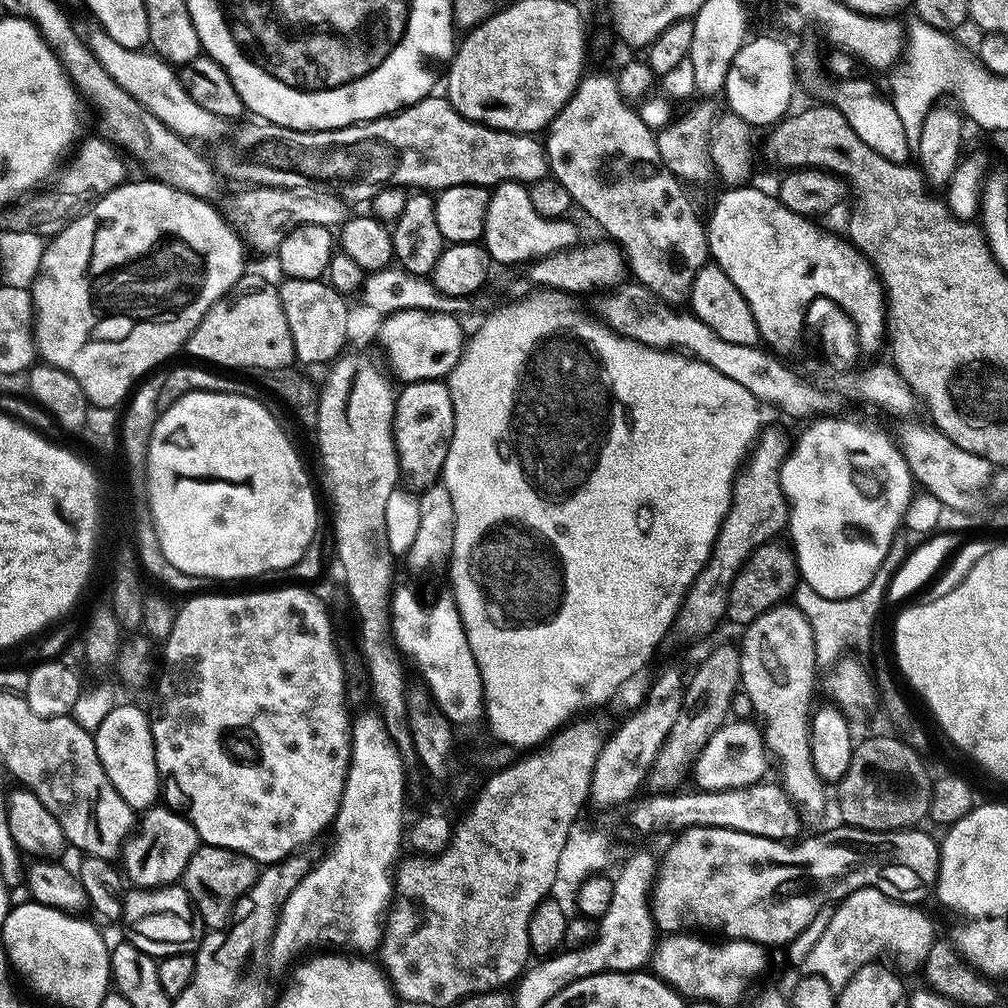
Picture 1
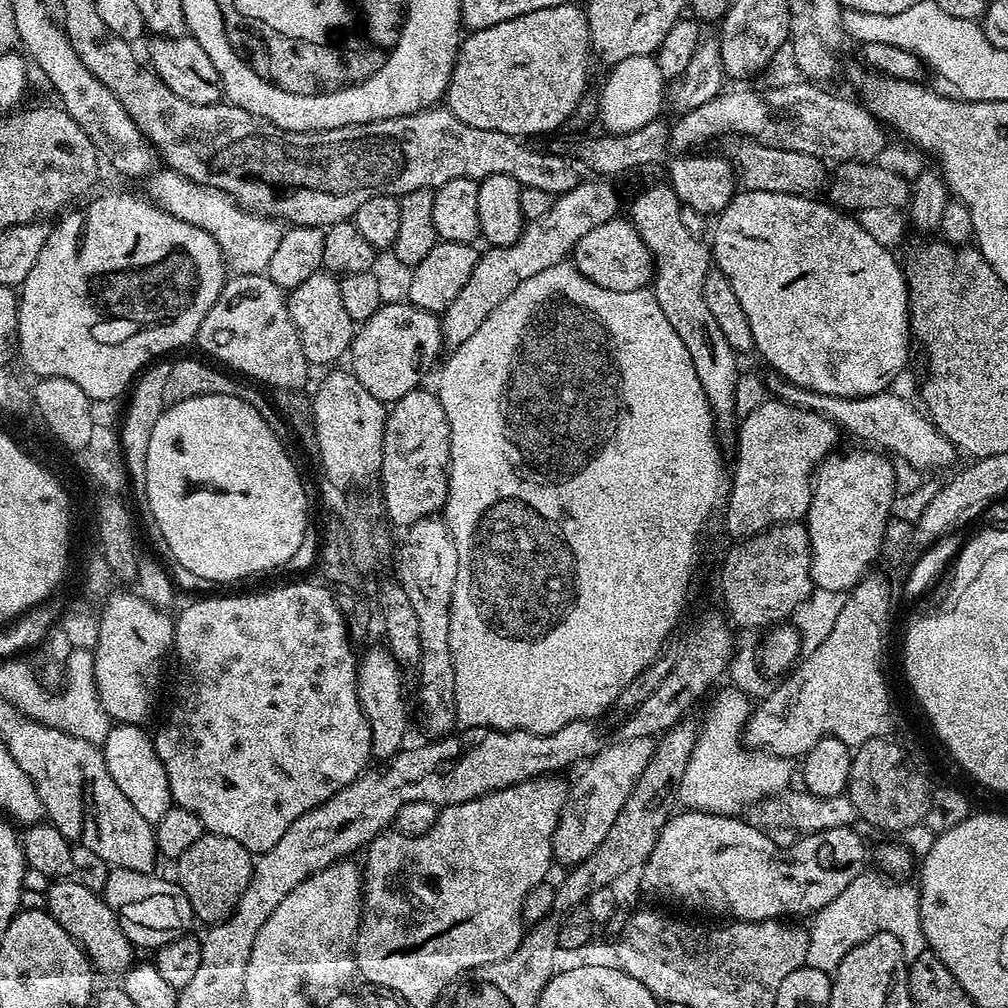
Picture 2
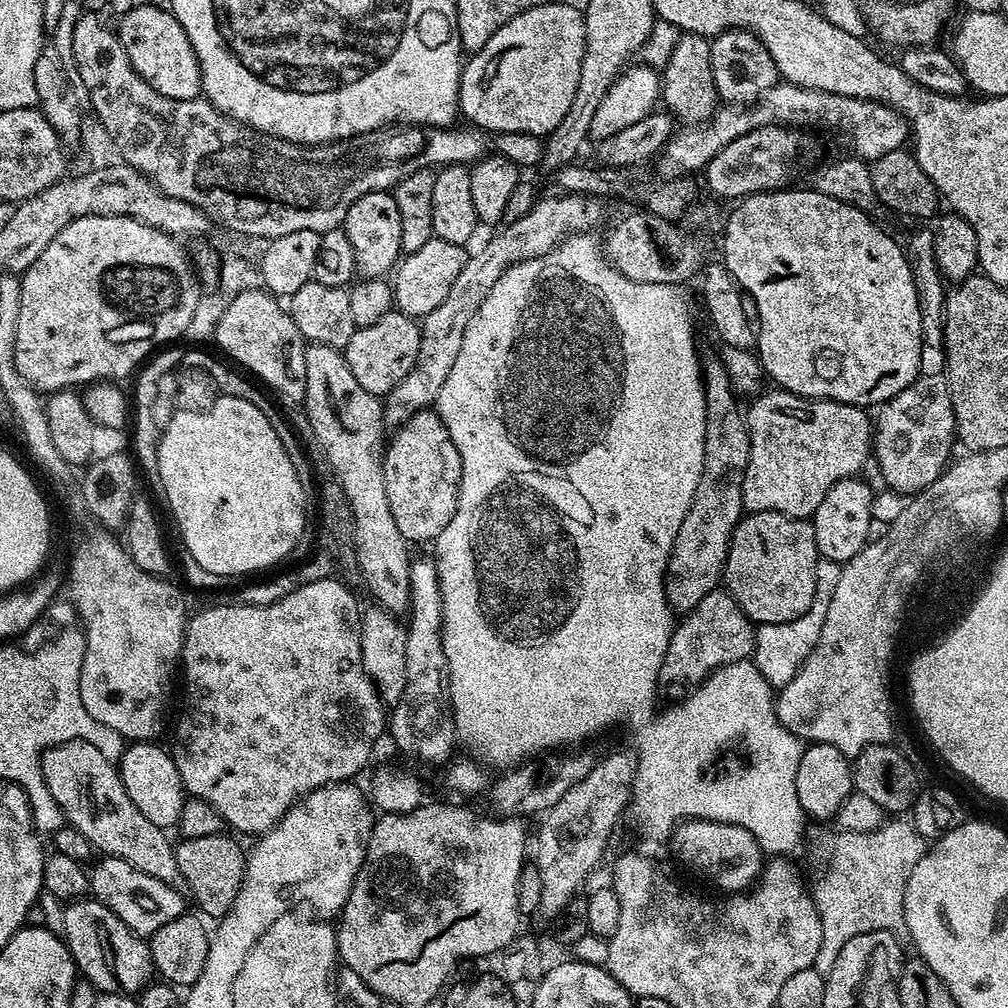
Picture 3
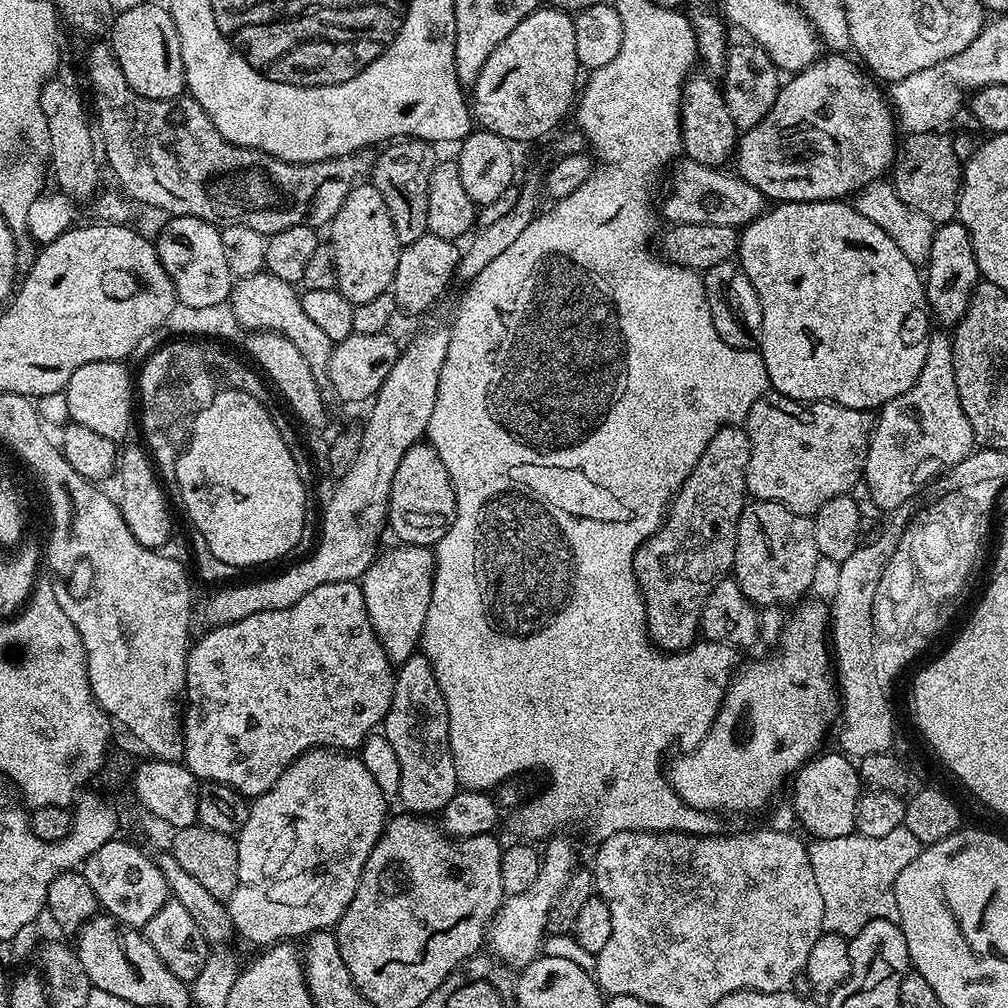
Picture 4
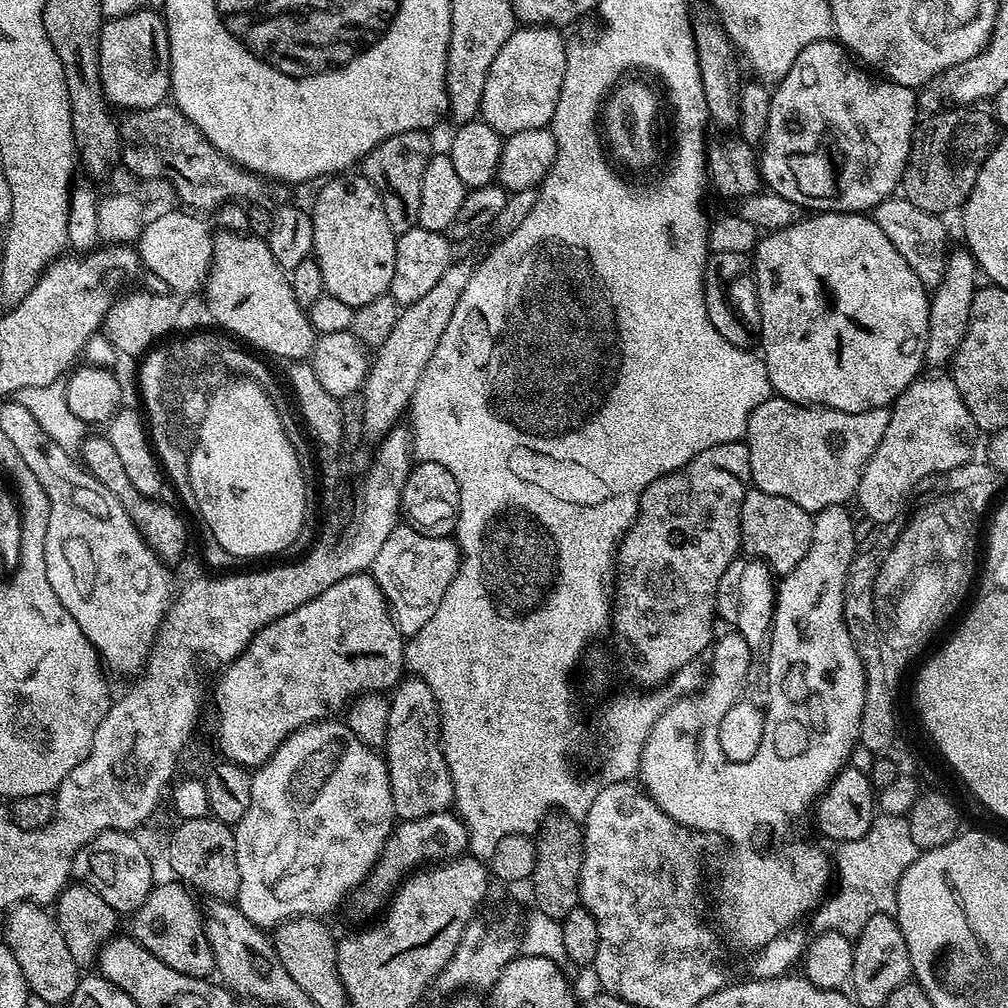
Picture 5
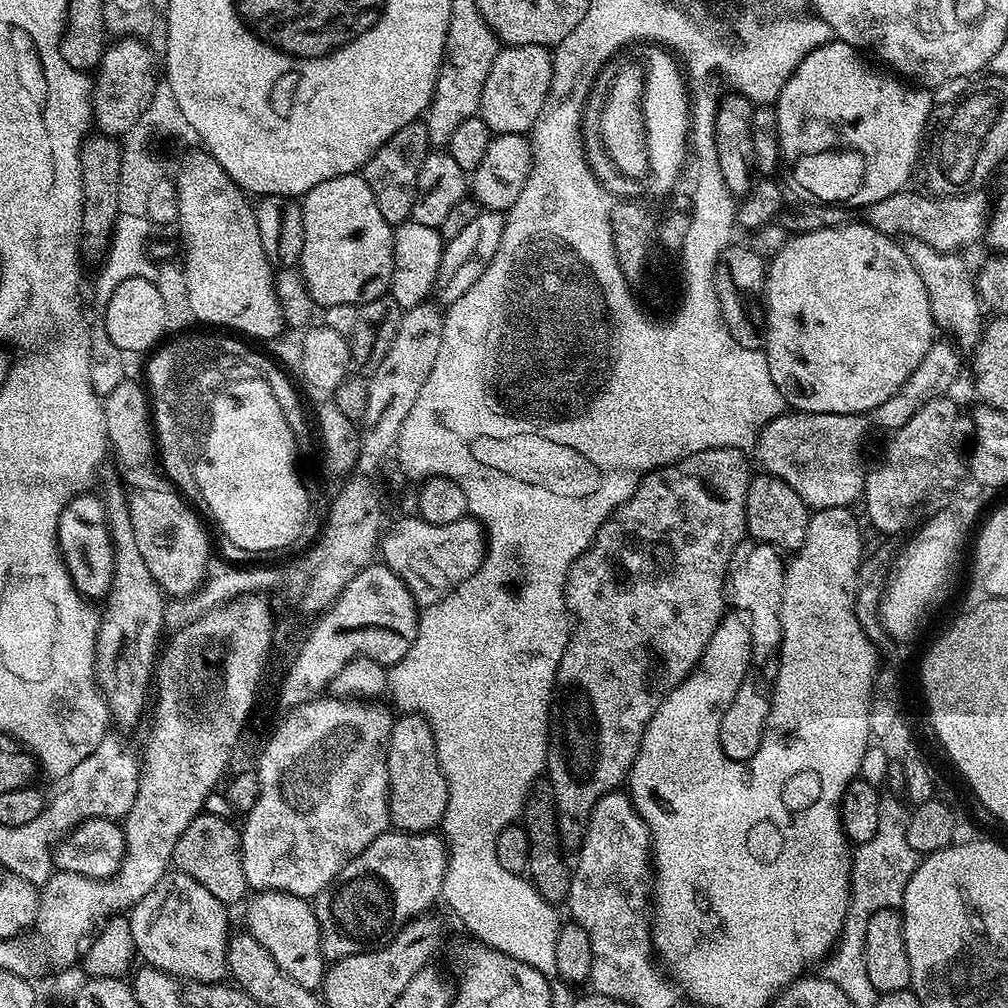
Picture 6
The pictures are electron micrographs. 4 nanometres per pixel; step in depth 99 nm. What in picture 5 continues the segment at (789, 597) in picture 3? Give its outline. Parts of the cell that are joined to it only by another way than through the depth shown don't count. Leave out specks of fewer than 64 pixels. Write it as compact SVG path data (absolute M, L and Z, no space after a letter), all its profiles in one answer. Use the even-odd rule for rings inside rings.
M755 486L749 487L740 507L740 547L743 555L763 561L777 577L789 576L806 558L810 542L814 538L813 513L790 502L790 498L778 498L778 494L766 494Z

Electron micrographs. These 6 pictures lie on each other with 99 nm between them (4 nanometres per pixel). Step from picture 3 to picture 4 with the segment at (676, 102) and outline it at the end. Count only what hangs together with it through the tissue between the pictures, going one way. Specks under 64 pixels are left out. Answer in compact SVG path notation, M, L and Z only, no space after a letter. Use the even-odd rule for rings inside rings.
M696 70L684 81L684 93L680 99L680 129L684 143L683 155L702 166L720 168L733 159L738 143L738 130L730 110L726 110L724 93L708 72Z

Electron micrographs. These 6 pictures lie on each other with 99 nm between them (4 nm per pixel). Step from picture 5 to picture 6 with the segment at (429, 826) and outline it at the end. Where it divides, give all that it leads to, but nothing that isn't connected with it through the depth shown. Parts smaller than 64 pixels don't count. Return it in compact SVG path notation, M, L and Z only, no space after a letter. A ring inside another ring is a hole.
M389 830L381 834L378 838L374 838L374 842L370 842L370 846L366 846L366 850L362 850L362 854L358 854L350 861L350 863L314 897L314 907L316 909L316 917L320 923L320 937L322 938L322 950L324 951L325 961L331 962L341 960L342 958L350 958L354 954L373 952L375 948L380 947L380 945L387 944L404 925L410 923L411 920L415 920L417 916L425 915L425 913L431 909L428 907L430 907L435 900L439 901L441 899L444 891L444 875L447 869L448 846L445 837L437 834L435 831L401 832L399 830Z

